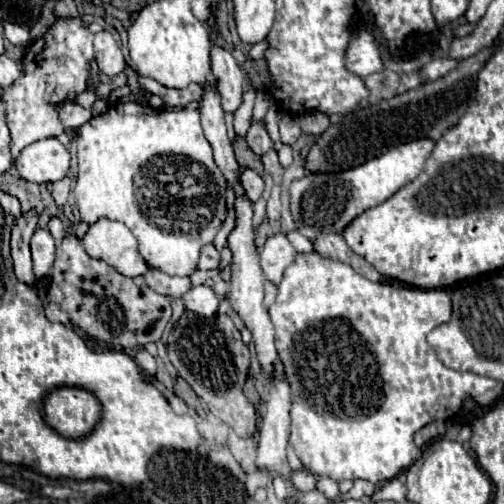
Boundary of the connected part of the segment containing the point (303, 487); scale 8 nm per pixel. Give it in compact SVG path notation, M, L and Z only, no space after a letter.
M300 469L300 471L292 473L292 481L294 481L298 491L312 491L316 487L318 477L312 471L308 471L308 469Z

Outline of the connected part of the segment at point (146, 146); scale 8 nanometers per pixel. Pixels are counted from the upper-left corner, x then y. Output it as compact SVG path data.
M128 101L128 103L110 105L106 113L96 115L90 121L86 121L80 127L80 135L78 135L78 183L76 183L74 193L76 193L76 205L80 209L82 221L96 223L100 217L108 217L112 221L122 221L136 235L138 245L140 245L140 253L146 259L148 267L162 269L168 275L182 275L182 277L192 275L196 271L196 261L198 261L198 255L200 255L200 249L214 241L216 231L220 229L220 225L226 219L226 181L224 181L224 175L220 173L218 165L214 163L212 147L202 133L198 109L196 111L190 111L190 109L180 109L180 111L166 111L164 109L164 111L160 111L160 109L154 109L154 107L144 105L144 103Z

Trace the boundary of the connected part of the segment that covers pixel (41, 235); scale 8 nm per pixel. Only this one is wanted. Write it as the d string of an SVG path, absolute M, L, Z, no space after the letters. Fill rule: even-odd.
M36 229L30 241L30 249L32 249L32 261L34 261L34 275L38 279L46 277L50 273L50 267L54 263L54 237L50 235L48 229Z

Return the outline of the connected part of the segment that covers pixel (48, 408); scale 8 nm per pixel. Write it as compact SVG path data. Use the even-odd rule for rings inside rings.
M60 387L46 397L44 419L62 437L80 439L88 435L100 419L100 403L86 389Z

